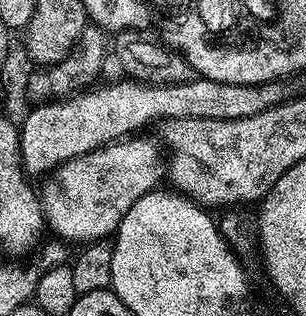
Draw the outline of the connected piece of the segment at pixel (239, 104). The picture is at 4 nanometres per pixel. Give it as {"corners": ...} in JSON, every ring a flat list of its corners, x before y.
{"corners":[[194,78,191,82,186,84,143,84,140,82,124,82,125,84,109,84,106,88,97,88,94,92,91,90,82,91,78,94,73,94,68,97,64,102,45,102,37,107,34,107,30,111,29,117,25,122,20,124,21,129,21,162,24,165,26,173,34,174,33,172,46,173,48,170,55,168,58,164,75,158,76,156,82,156,88,152,95,151,96,148,103,148,106,144,116,141,118,138,126,137,129,132,135,128,141,127,145,122,157,119,159,116,167,116,169,120,180,122,185,119,191,120,234,120,235,118,251,118,251,114,263,114,263,110,271,110,275,106,285,103,287,99,287,93,285,93,285,86,287,86,285,80,272,80,266,84,252,84,251,86,231,86,230,84,224,84,223,82,211,82,210,80,202,80,200,78]]}

